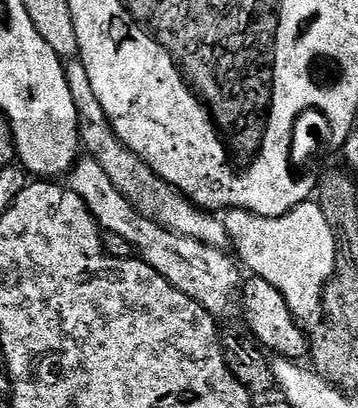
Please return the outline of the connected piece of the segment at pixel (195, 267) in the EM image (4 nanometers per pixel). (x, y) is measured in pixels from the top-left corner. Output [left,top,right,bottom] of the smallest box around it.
[66,160,242,319]

